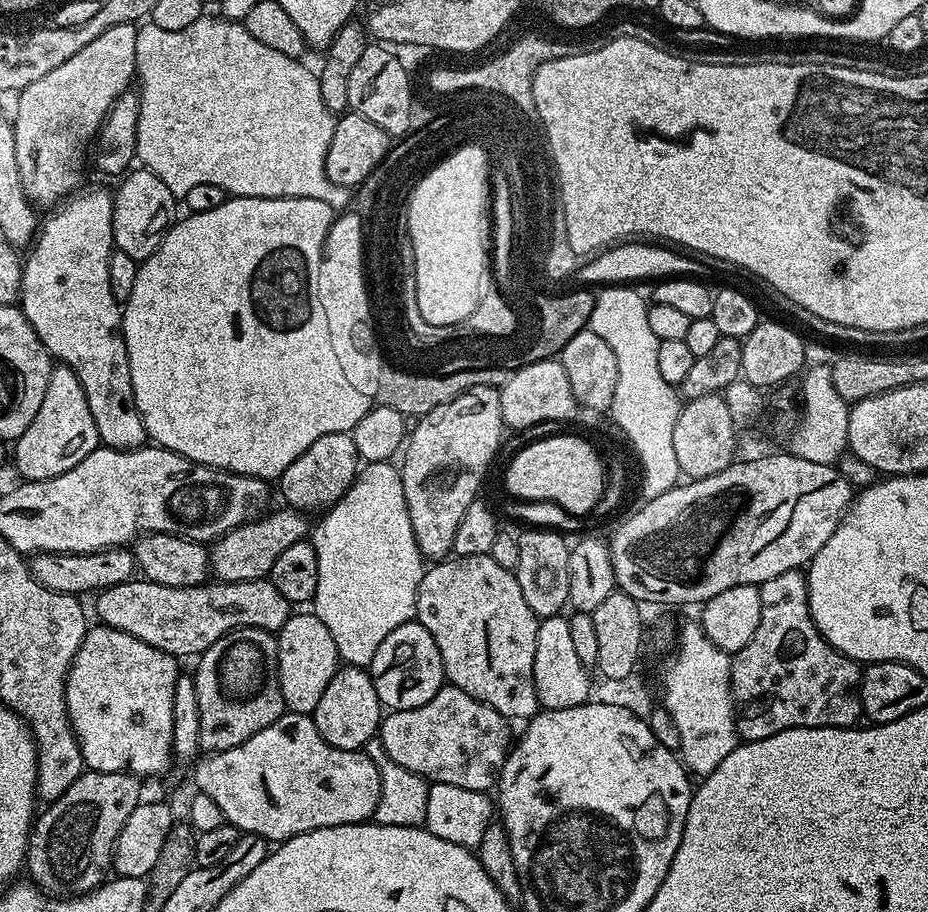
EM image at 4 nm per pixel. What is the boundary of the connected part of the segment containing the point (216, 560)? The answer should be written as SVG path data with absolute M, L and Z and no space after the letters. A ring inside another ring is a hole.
M280 506L277 512L264 516L261 520L249 519L230 530L210 548L210 572L219 583L250 582L263 580L271 573L274 562L286 551L286 546L294 546L294 542L305 539L310 532L310 520L298 508Z

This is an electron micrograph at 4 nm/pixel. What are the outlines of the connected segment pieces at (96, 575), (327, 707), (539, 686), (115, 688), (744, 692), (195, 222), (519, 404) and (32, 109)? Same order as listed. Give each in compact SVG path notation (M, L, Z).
M128 546L103 548L97 552L37 552L28 560L28 569L46 590L70 594L77 598L83 592L95 594L110 586L133 579L137 575L136 558L133 549Z
M360 666L337 668L334 678L330 678L330 686L326 686L326 691L322 694L318 706L310 715L318 726L318 734L322 734L322 738L326 738L330 746L338 746L338 750L363 749L368 741L379 733L382 719L382 705L378 698L378 690L374 690L371 671Z
M563 615L545 616L540 620L534 646L534 686L541 709L566 710L570 706L589 703L594 680L588 677L589 669L578 658L573 643L570 626Z
M102 623L89 627L88 632L82 638L82 646L78 646L78 652L74 658L68 677L66 678L66 710L68 711L68 721L72 723L72 729L76 735L78 746L82 750L85 769L93 772L130 772L133 776L147 778L155 772L164 772L168 768L168 763L173 763L172 754L172 719L174 718L174 686L178 675L177 657L166 654L122 630L107 628Z
M797 570L778 574L778 578L770 578L765 584L759 585L762 594L762 618L758 618L758 630L754 630L754 638L742 646L740 652L732 656L732 699L738 705L738 715L736 718L736 731L745 741L761 740L770 738L770 734L778 734L782 730L791 728L850 728L857 723L856 719L861 719L862 709L860 707L860 678L862 668L857 661L842 655L838 650L834 650L824 639L816 623L812 621L810 606L808 605L808 578L803 571Z
M234 196L225 198L222 206L217 206L215 210L193 212L185 217L185 220L180 218L173 223L154 254L139 261L134 290L130 290L130 298L122 304L124 341L130 362L130 382L134 386L134 402L142 414L144 429L159 447L168 448L211 468L221 468L239 476L253 476L265 482L275 481L287 470L290 462L302 458L302 454L306 454L318 438L339 432L351 433L370 407L370 397L350 385L345 372L338 366L326 311L318 298L320 260L323 258L324 240L334 219L334 209L326 202L318 202L318 198Z
M556 358L534 361L515 369L510 382L500 389L500 397L502 418L509 429L532 428L535 424L548 424L551 420L568 420L578 412L574 390L570 390L570 378L566 378L566 370Z
M123 24L110 26L106 34L94 38L90 46L85 46L74 54L62 66L50 70L38 82L30 82L15 97L16 116L12 120L14 130L14 154L18 154L18 174L20 184L24 188L24 195L32 201L33 205L48 204L55 206L66 196L71 196L85 183L84 180L84 155L88 147L93 147L108 111L114 106L122 93L129 91L131 82L137 75L136 70L136 24Z

